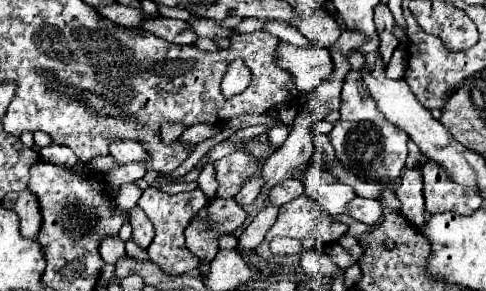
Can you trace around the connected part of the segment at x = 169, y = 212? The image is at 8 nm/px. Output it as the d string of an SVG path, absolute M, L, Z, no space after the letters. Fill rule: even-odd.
M154 186L144 190L142 198L138 200L138 206L146 212L146 216L152 220L152 224L156 228L156 236L154 236L152 244L148 246L148 258L152 262L156 262L162 270L166 270L170 274L186 274L198 266L198 256L192 254L186 246L184 230L188 228L192 218L196 218L196 214L200 212L200 208L206 202L208 202L208 198L200 188L190 190L190 192L182 192L182 194L166 194Z

